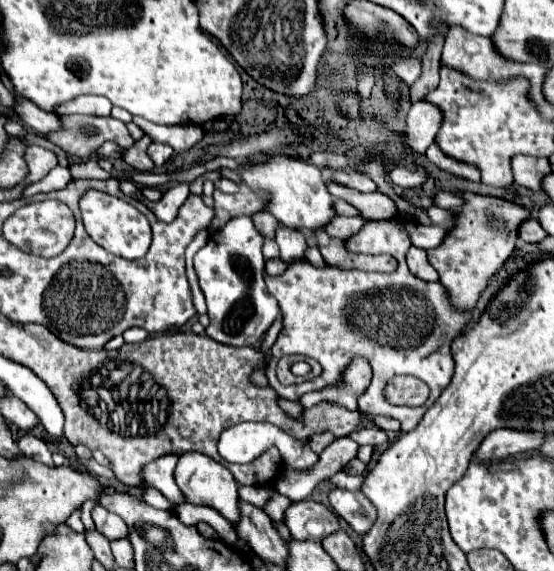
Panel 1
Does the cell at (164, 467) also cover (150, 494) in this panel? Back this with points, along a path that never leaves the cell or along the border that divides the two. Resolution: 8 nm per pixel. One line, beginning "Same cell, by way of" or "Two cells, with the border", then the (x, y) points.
Two cells, with the border (147, 486), (158, 489), (176, 507)

